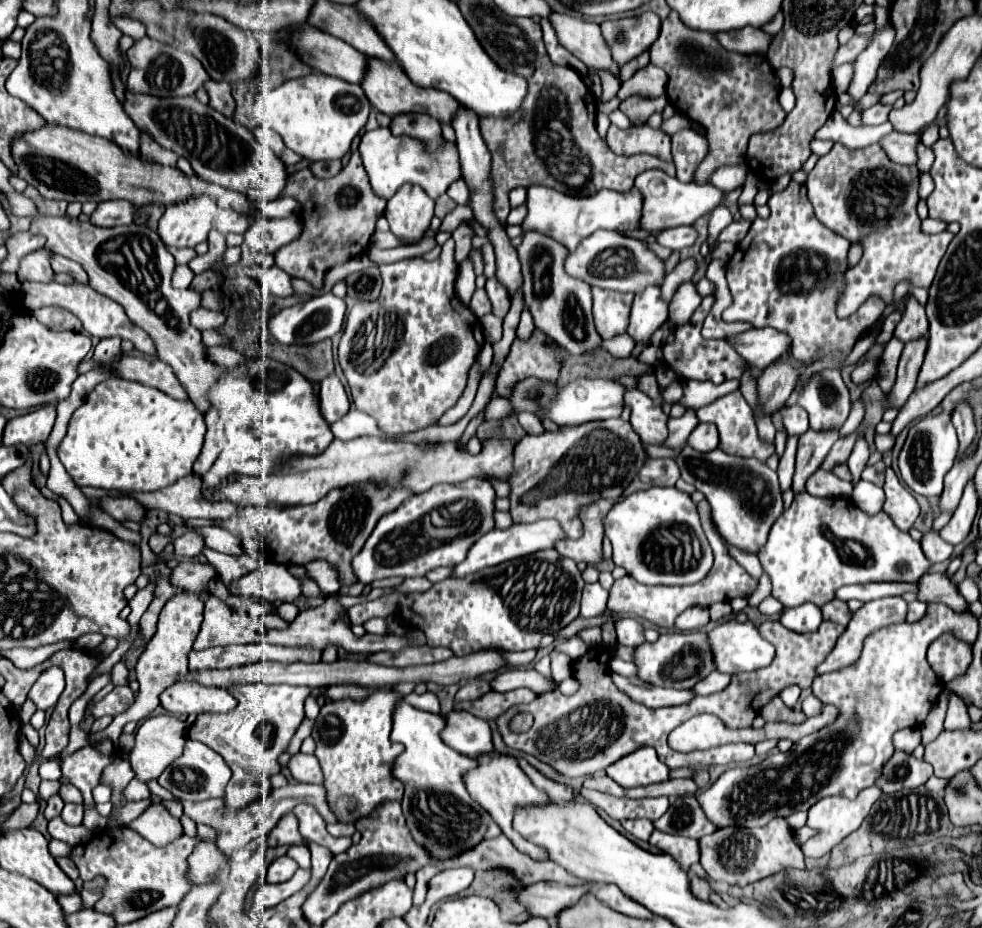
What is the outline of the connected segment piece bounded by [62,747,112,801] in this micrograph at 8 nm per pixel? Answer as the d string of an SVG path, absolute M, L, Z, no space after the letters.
M82 747L62 761L62 775L82 791L84 801L90 801L92 789L100 783L100 773L110 761L112 755L104 757L100 753L88 753L88 749Z

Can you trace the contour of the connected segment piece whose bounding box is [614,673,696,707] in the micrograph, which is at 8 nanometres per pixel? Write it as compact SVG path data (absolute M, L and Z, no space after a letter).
M614 673L614 683L628 691L628 695L634 701L644 703L646 707L664 707L664 705L684 705L690 703L696 693L692 689L666 689L666 687L654 687L638 677L620 677Z

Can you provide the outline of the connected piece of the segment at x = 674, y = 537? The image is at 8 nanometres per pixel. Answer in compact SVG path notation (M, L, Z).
M650 487L624 497L604 517L604 535L614 549L614 563L646 585L690 585L712 567L712 549L700 527L696 505L676 487Z

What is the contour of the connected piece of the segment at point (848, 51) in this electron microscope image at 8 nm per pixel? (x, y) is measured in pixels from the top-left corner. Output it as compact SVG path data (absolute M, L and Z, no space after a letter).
M854 35L846 45L840 45L834 59L832 59L832 69L844 65L844 63L852 63L856 59L856 55L866 47L868 43L868 35Z

